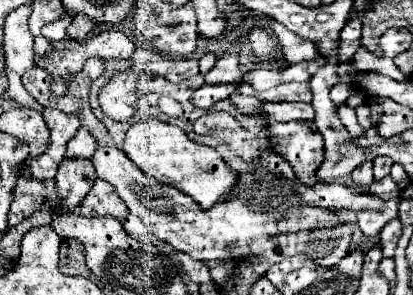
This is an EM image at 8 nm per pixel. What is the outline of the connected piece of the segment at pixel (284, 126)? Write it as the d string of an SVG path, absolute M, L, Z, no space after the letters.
M310 120L268 122L270 148L284 160L290 160L296 178L302 184L316 184L316 170L324 160L324 142Z

